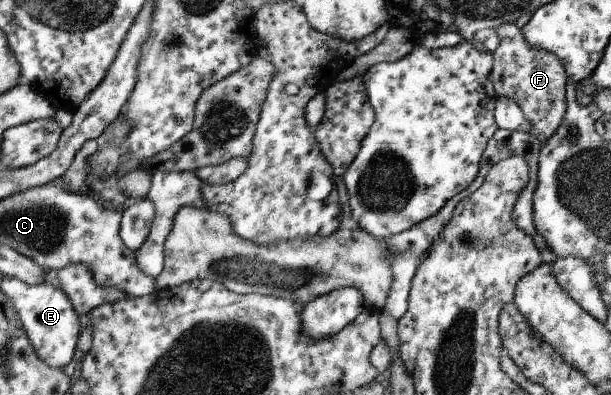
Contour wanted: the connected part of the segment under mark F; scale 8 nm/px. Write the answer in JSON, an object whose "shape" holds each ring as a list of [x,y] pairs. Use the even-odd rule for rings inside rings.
{"shape":[[[514,22],[498,26],[496,34],[500,42],[493,52],[494,92],[500,98],[514,100],[532,126],[528,134],[544,142],[558,130],[566,114],[565,86],[568,76],[565,66],[556,54],[532,48],[522,28],[518,28]]]}

